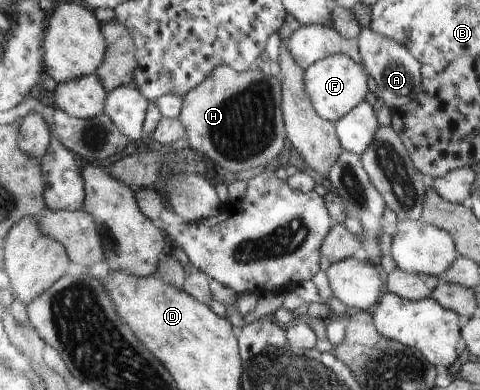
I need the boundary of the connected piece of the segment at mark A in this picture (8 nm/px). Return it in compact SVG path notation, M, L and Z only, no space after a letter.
M361 28L356 39L359 46L361 64L364 70L372 76L372 83L375 86L379 104L386 105L391 110L401 108L408 101L416 98L416 94L421 90L422 75L420 74L421 63L402 42L396 42L388 36L376 34L372 28Z

